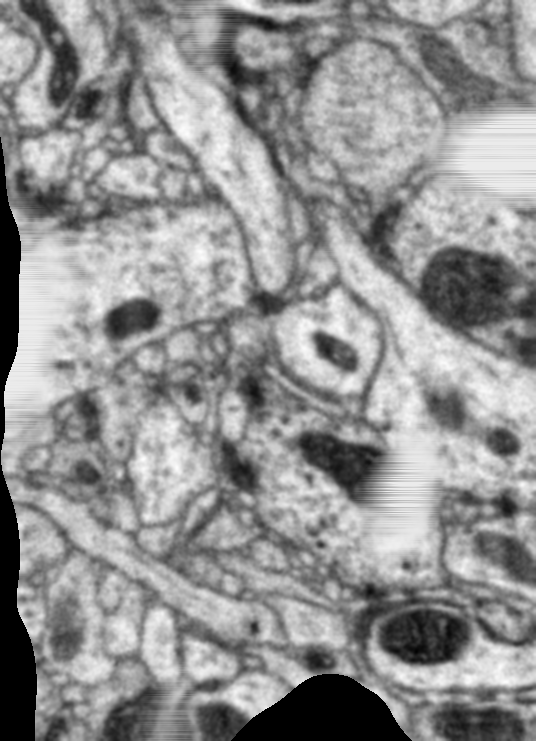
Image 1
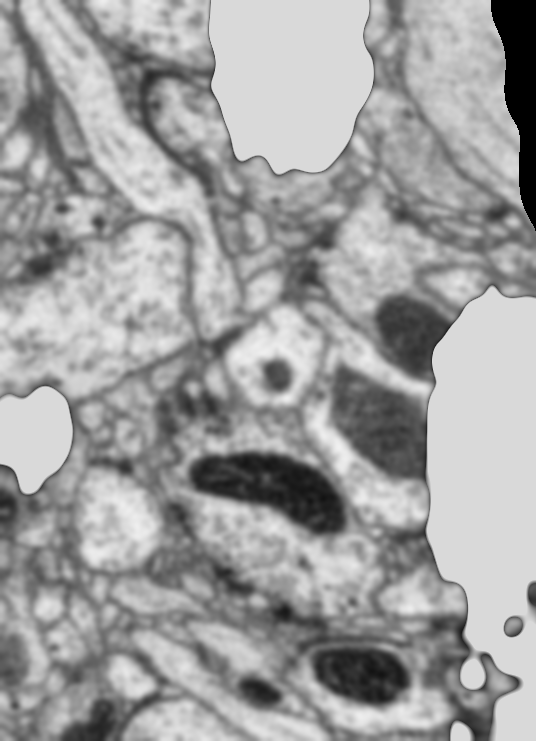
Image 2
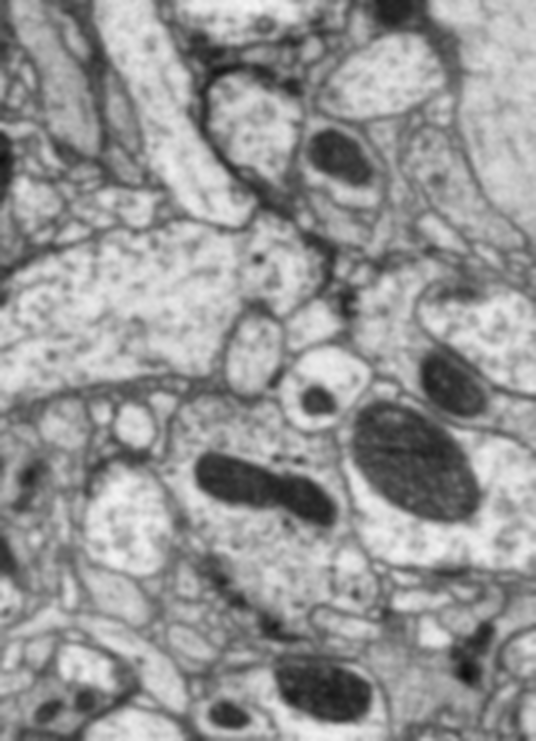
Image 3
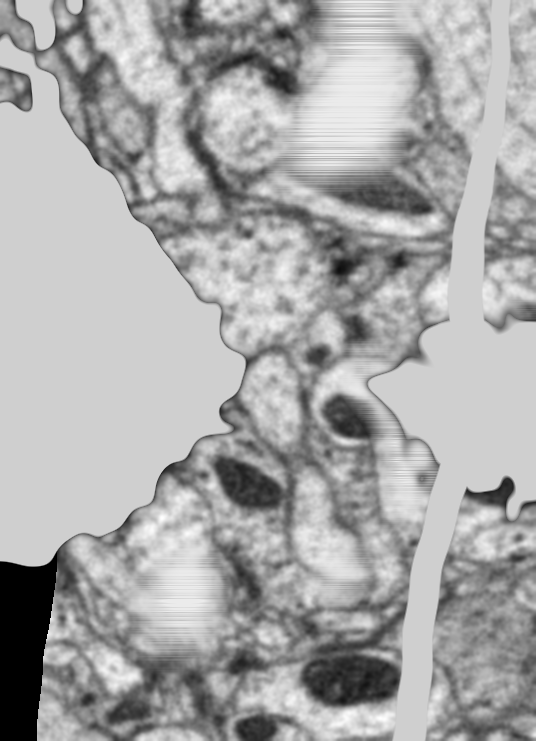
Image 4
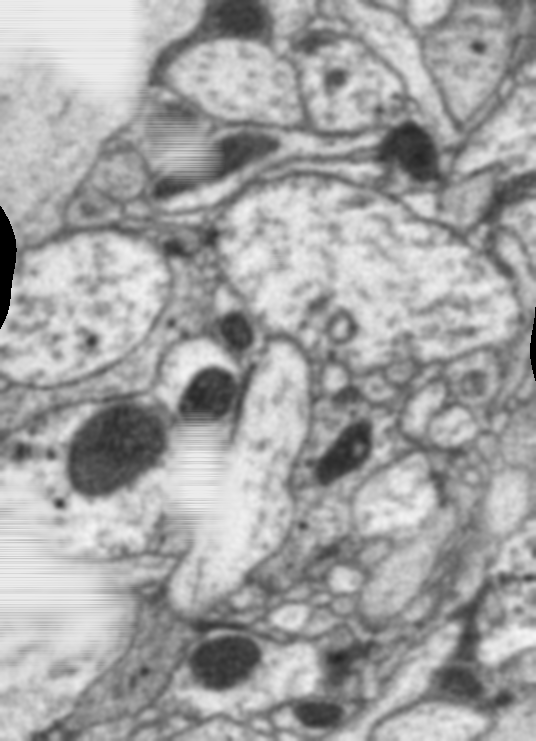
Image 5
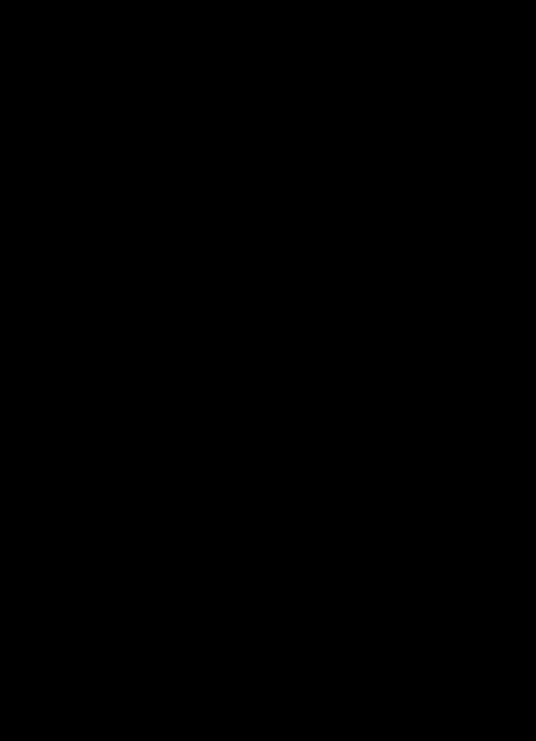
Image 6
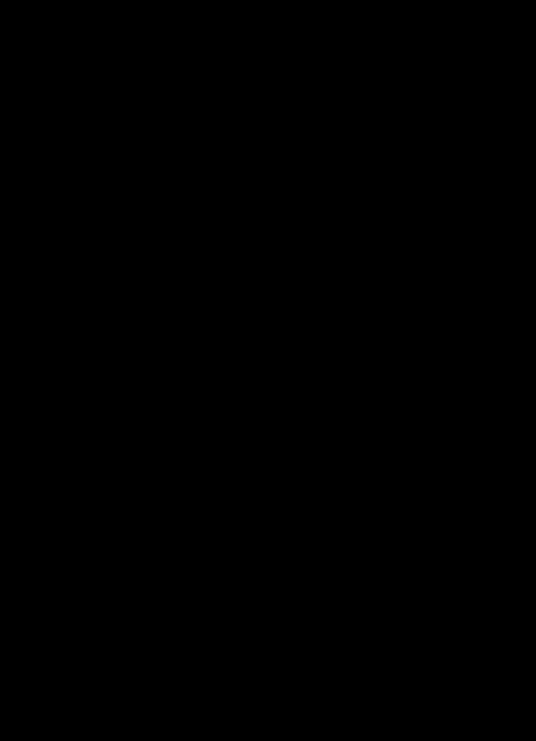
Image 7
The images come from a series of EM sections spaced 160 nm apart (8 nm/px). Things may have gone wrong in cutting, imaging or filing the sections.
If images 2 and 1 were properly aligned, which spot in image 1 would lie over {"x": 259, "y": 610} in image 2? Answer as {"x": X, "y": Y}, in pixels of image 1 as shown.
{"x": 315, "y": 575}

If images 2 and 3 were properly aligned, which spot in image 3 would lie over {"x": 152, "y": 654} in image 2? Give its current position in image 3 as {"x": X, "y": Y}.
{"x": 137, "y": 667}

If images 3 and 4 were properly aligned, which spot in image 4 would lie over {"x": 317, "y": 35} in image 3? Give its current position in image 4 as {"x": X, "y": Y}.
{"x": 316, "y": 46}

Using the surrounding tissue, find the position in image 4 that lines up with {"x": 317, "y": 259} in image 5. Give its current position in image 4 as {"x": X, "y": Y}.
{"x": 229, "y": 296}

